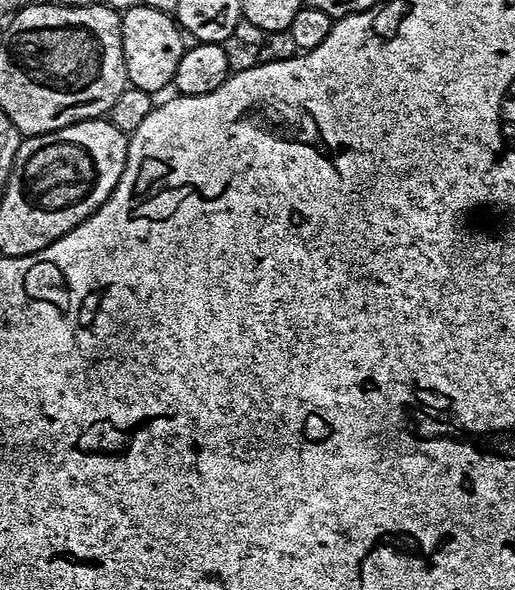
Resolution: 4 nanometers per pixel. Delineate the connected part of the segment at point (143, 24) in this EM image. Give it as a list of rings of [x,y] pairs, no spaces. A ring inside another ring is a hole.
[[[142,2],[136,3],[133,8],[123,9],[120,18],[122,50],[131,87],[159,94],[164,87],[172,84],[174,74],[178,70],[178,62],[182,62],[185,50],[179,37],[180,28],[169,13],[154,10]]]

